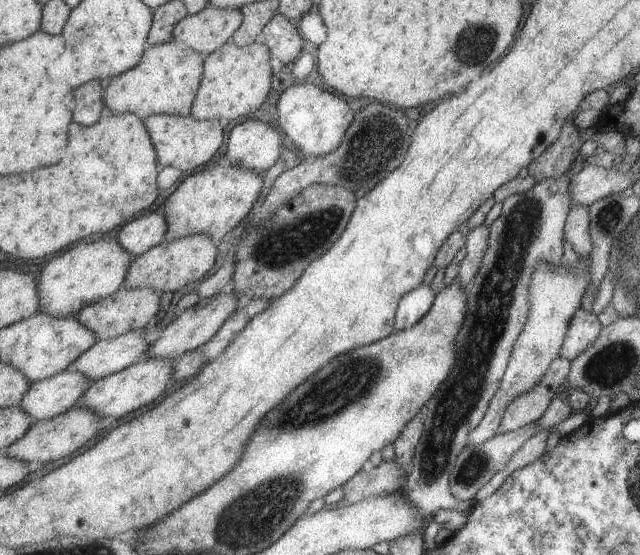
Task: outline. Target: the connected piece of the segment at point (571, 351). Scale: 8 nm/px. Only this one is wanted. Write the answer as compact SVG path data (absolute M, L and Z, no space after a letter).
M578 309L569 320L558 356L567 361L573 360L579 352L593 344L601 330L601 324L595 314Z

